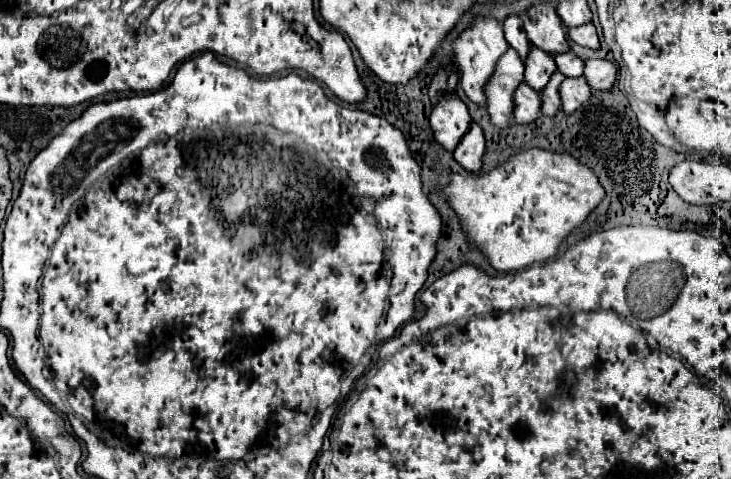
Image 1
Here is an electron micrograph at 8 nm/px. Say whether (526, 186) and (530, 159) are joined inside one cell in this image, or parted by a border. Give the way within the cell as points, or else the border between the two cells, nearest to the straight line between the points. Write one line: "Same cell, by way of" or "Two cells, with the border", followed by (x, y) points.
Same cell, by way of (530, 173)

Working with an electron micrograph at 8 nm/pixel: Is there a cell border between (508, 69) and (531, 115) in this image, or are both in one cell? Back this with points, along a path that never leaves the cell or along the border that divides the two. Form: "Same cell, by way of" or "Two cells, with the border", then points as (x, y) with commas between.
Two cells, with the border (512, 121), (514, 114), (514, 95), (517, 91), (517, 88), (524, 81)

